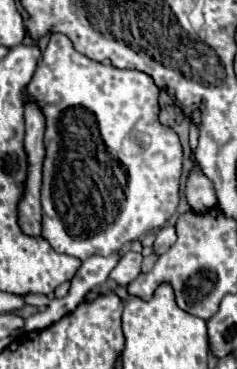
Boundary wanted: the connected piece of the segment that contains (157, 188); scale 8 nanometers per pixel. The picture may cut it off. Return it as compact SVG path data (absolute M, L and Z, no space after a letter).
M52 34L48 48L42 54L42 60L38 64L38 70L32 78L32 82L26 88L28 98L40 98L44 102L44 114L48 114L46 122L46 160L42 170L42 236L50 242L50 246L56 252L76 256L80 260L86 260L94 254L108 256L112 252L122 250L128 242L144 236L146 232L160 230L170 216L174 214L178 206L178 184L180 184L180 172L182 172L182 146L176 136L176 132L164 124L158 122L158 86L148 78L148 74L140 74L136 70L116 70L114 66L104 66L100 62L94 62L86 58L84 54L76 52L72 42L64 34Z

